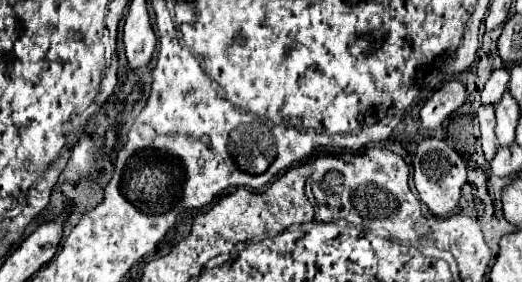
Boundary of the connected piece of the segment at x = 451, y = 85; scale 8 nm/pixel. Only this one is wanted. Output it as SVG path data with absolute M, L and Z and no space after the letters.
M461 81L445 83L421 109L421 121L425 129L437 129L447 115L465 103L467 91Z

